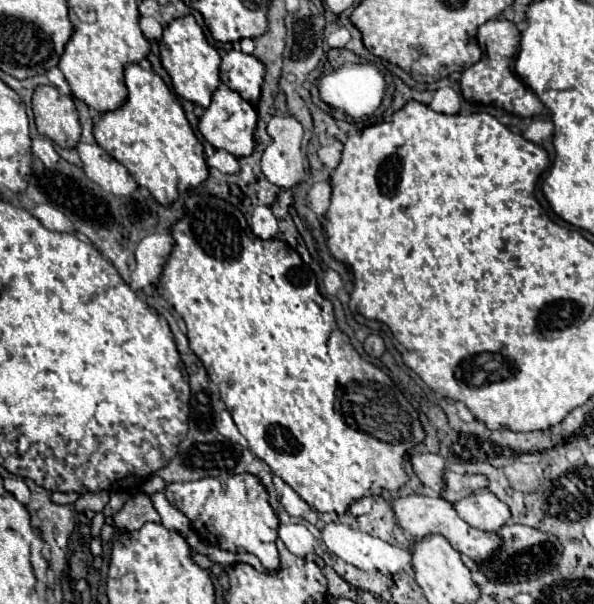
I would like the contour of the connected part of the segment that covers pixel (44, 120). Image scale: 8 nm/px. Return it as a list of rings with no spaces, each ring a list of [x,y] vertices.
[[[38,85],[32,97],[32,111],[34,111],[36,129],[40,135],[50,137],[60,147],[74,147],[78,143],[80,123],[78,123],[78,111],[72,103],[72,97],[62,95],[54,85]]]

